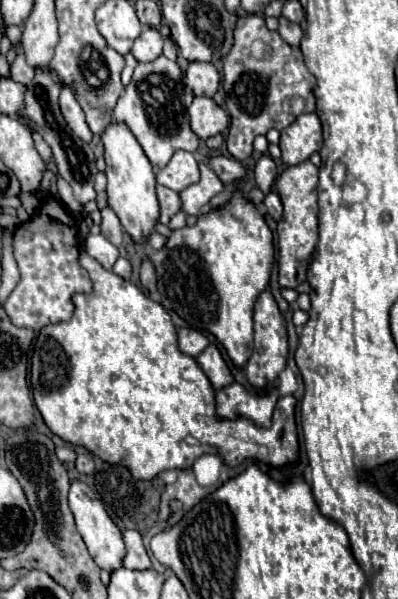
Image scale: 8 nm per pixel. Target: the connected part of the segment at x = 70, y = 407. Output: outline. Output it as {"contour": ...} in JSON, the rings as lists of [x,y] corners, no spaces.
{"contour":[[[80,253],[80,263],[84,265],[84,269],[90,273],[90,279],[94,283],[94,293],[86,295],[86,293],[76,293],[72,297],[74,303],[74,313],[72,319],[66,323],[58,323],[58,325],[48,325],[44,327],[34,343],[34,353],[32,353],[32,369],[30,369],[30,383],[32,383],[32,395],[34,395],[34,403],[38,407],[38,411],[42,413],[46,425],[50,427],[50,431],[54,435],[58,435],[60,439],[72,443],[72,445],[82,445],[88,451],[92,451],[96,457],[100,457],[102,461],[108,463],[116,463],[116,465],[124,465],[134,479],[154,479],[158,473],[166,471],[166,469],[186,469],[192,467],[192,463],[206,453],[220,453],[226,461],[226,465],[234,467],[238,463],[242,463],[244,459],[258,459],[262,463],[268,465],[284,465],[284,463],[292,463],[298,459],[298,437],[296,437],[296,419],[294,419],[294,407],[296,407],[296,399],[292,395],[286,395],[278,399],[276,409],[274,409],[274,417],[272,417],[272,425],[266,427],[258,427],[254,423],[250,423],[248,419],[236,419],[236,421],[218,421],[216,417],[216,407],[214,407],[214,389],[208,381],[208,377],[202,373],[202,369],[196,365],[196,359],[190,355],[184,355],[178,349],[178,341],[176,341],[176,327],[168,315],[168,311],[152,301],[148,295],[144,295],[140,291],[140,287],[136,287],[134,283],[118,277],[112,271],[106,271],[96,259],[92,259],[88,253]]]}

